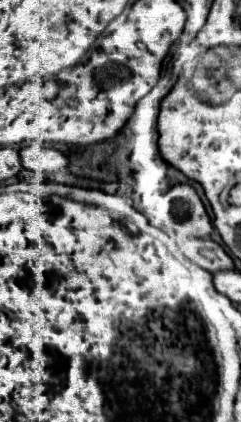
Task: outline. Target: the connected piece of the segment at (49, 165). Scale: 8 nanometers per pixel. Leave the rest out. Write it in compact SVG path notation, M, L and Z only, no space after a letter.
M30 144L20 150L22 166L28 170L42 170L46 174L68 170L68 158L60 150L46 144Z

